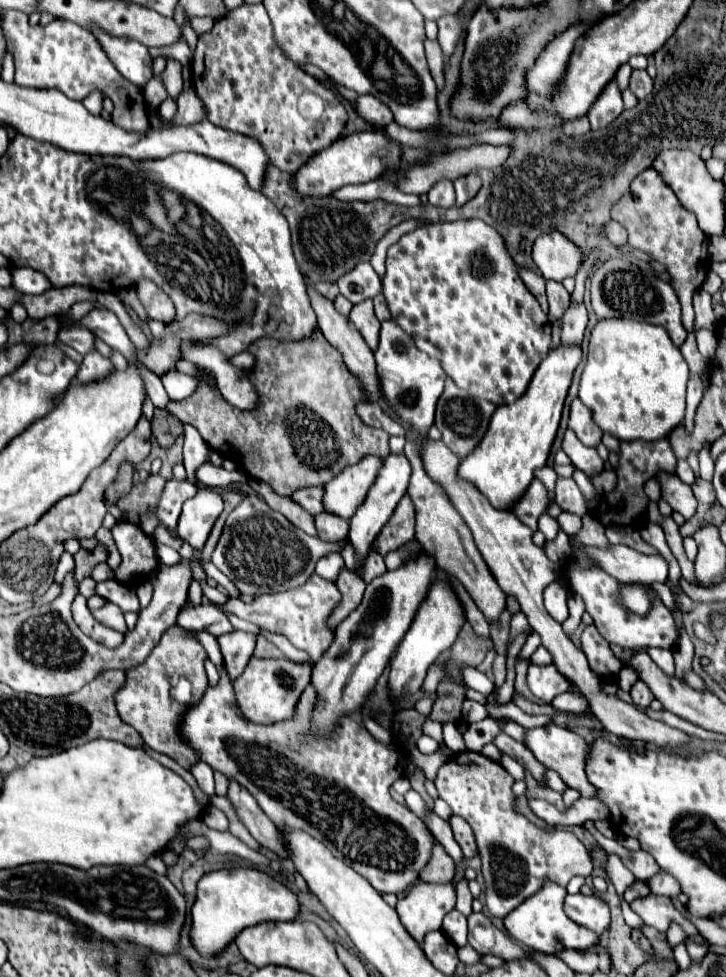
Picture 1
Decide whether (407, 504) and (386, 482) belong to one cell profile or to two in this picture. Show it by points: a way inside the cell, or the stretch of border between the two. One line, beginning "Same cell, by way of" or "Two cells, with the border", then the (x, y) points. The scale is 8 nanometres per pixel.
Two cells, with the border (371, 551), (370, 548), (373, 541), (381, 532), (381, 529), (383, 529), (385, 523), (389, 521), (391, 515), (396, 511), (401, 499), (407, 494)

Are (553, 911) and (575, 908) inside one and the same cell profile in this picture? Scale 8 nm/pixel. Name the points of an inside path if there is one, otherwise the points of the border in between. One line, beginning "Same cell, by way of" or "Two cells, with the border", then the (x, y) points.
Two cells, with the border (568, 894), (564, 902), (564, 910), (569, 919), (575, 921), (577, 925), (581, 925), (581, 927), (590, 929), (597, 933), (597, 935), (600, 935)

